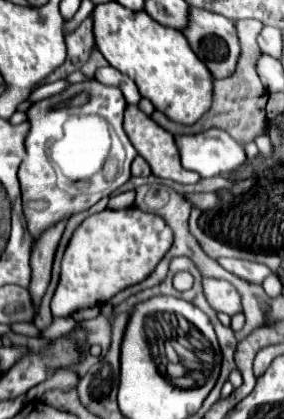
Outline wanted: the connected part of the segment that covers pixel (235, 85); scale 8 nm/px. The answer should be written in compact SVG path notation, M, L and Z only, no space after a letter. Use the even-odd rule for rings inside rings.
M255 19L235 21L239 43L241 43L241 55L237 69L227 79L215 79L213 81L213 125L227 131L235 141L247 143L253 141L255 135L267 135L267 119L265 119L265 103L267 103L267 91L259 81L259 75L255 71L257 57L261 55L261 49L257 45L257 35L261 33L263 23Z

